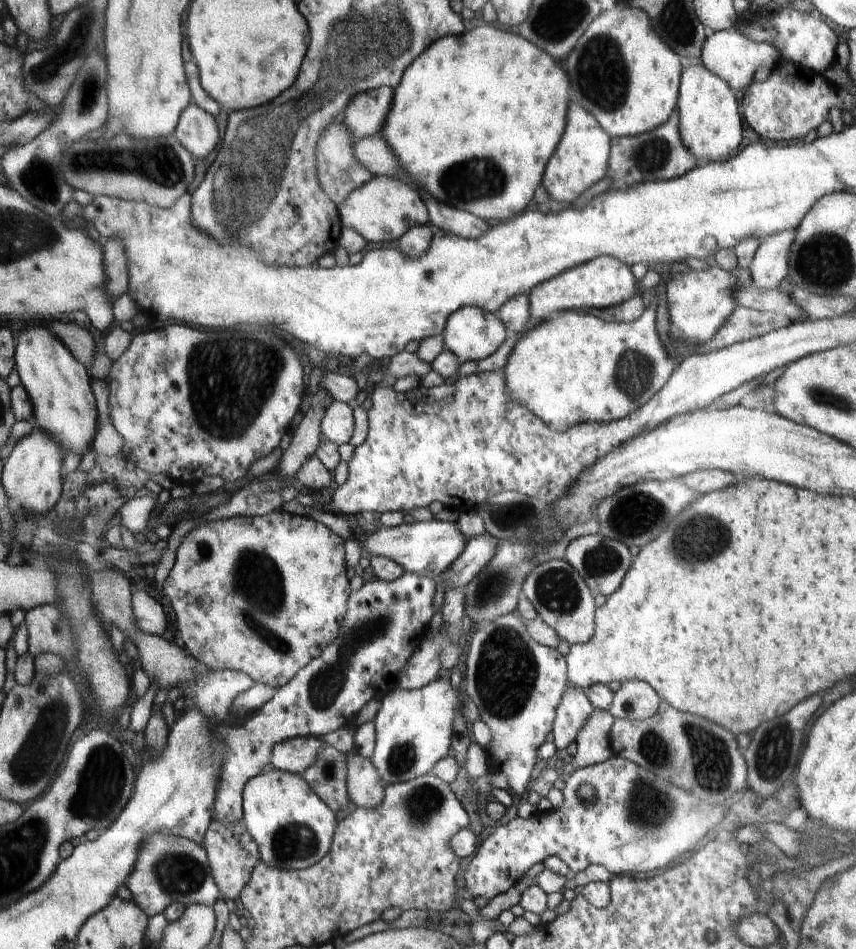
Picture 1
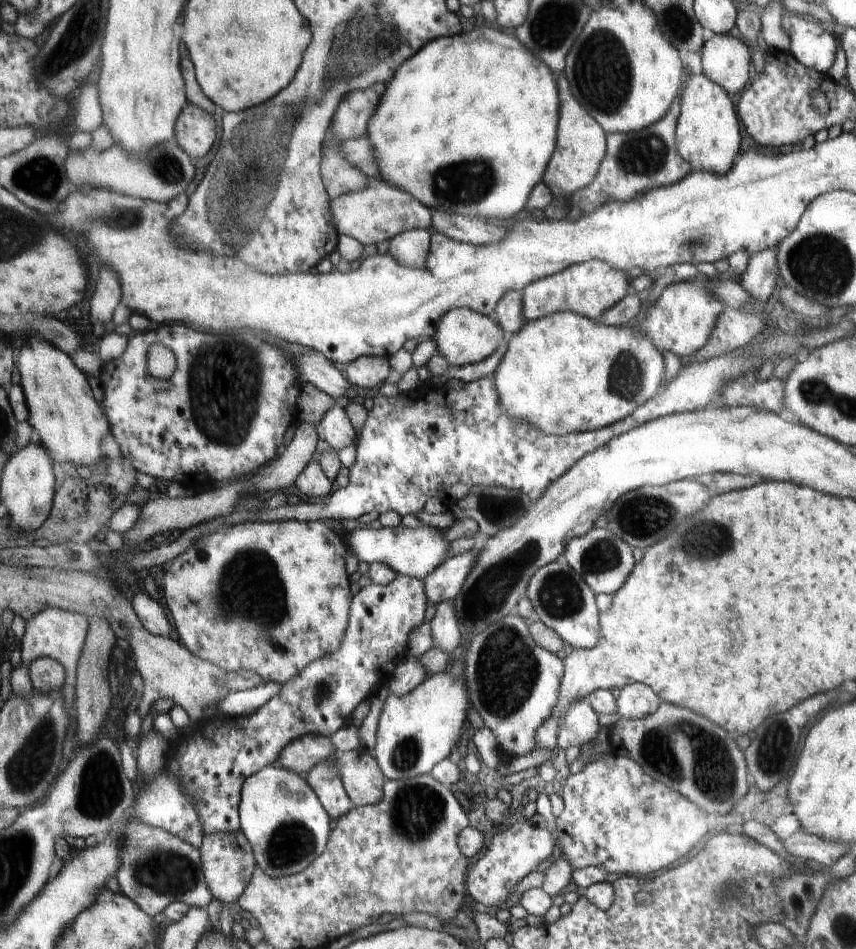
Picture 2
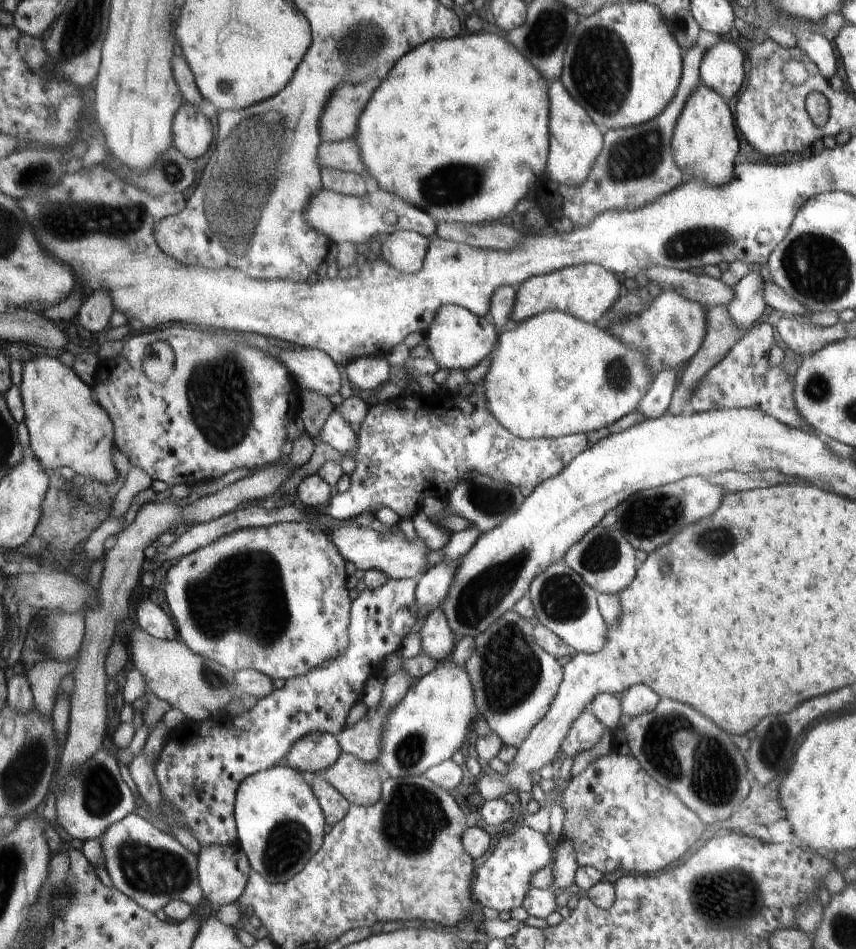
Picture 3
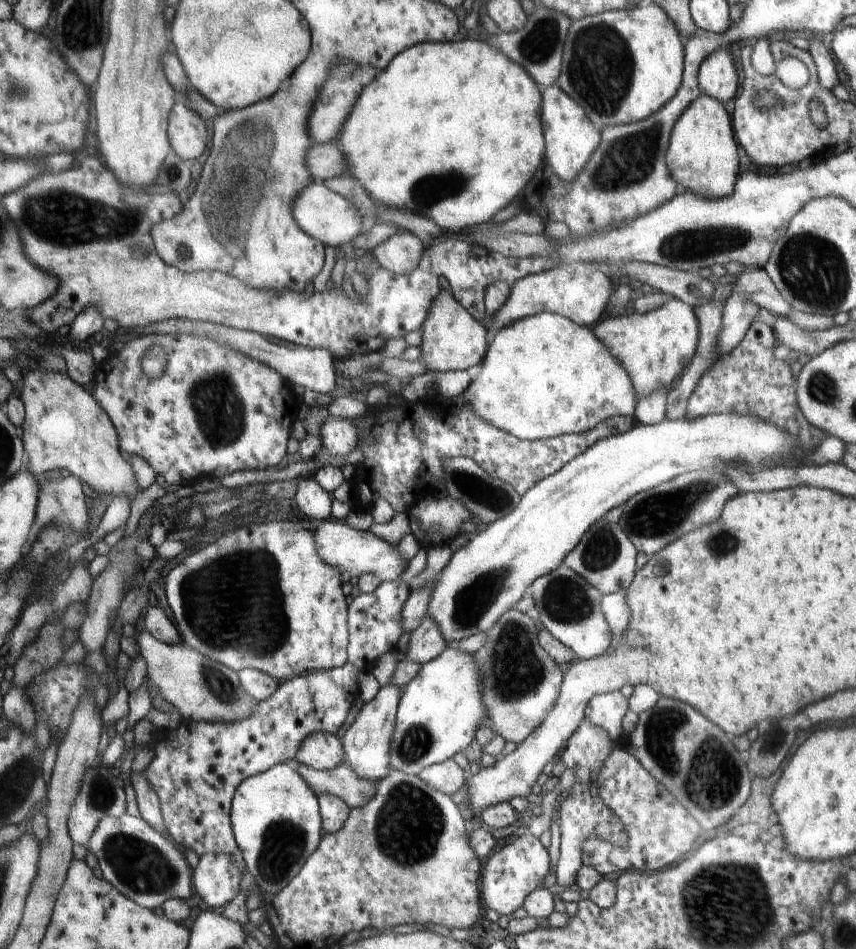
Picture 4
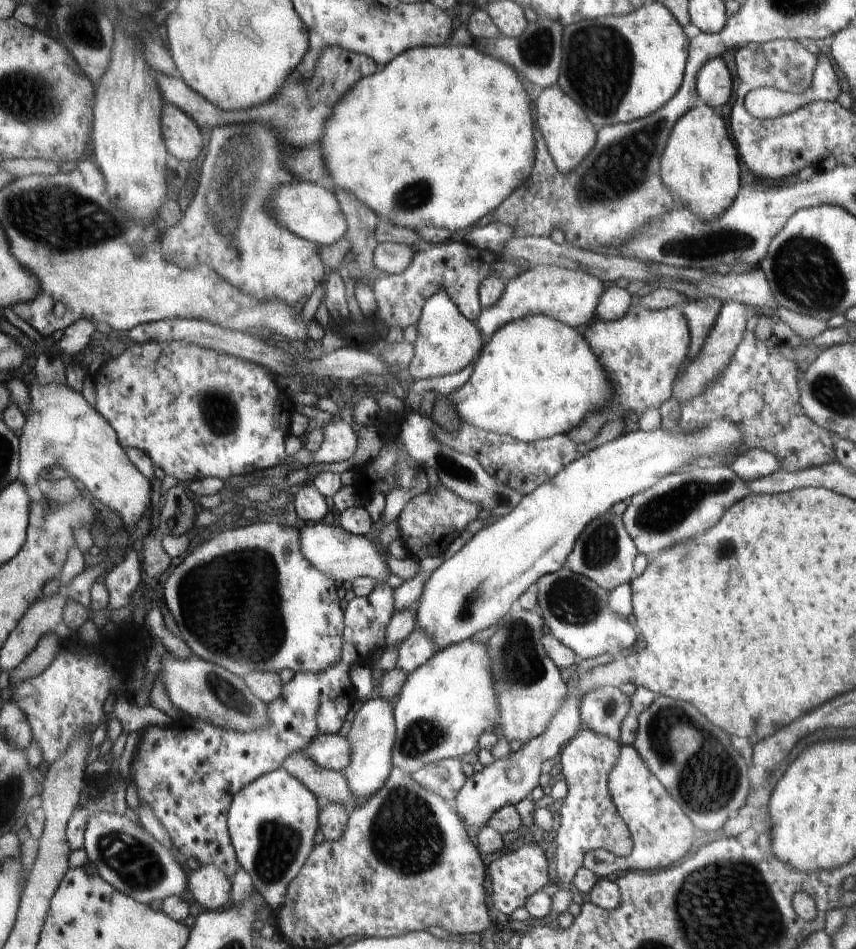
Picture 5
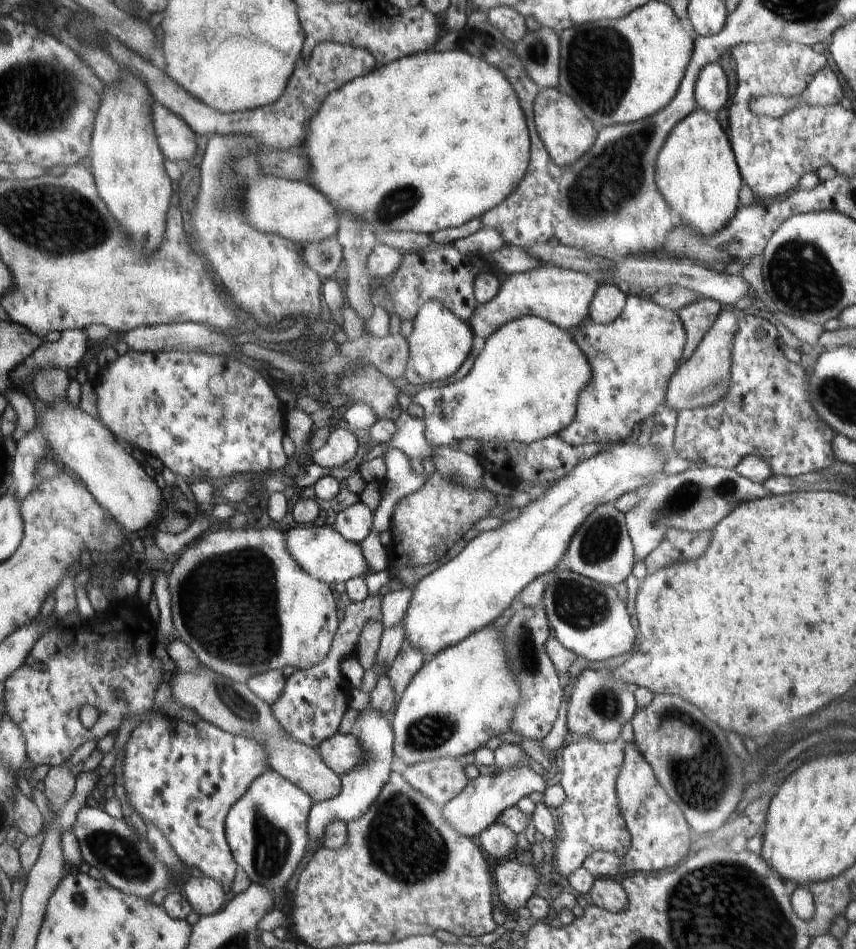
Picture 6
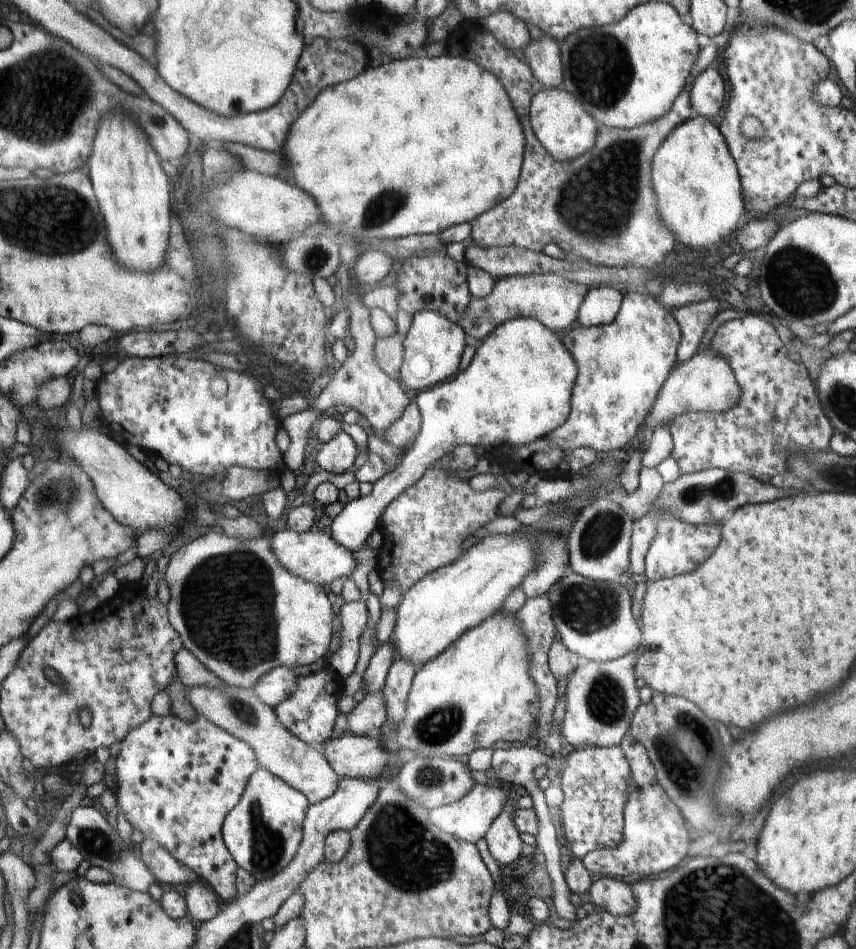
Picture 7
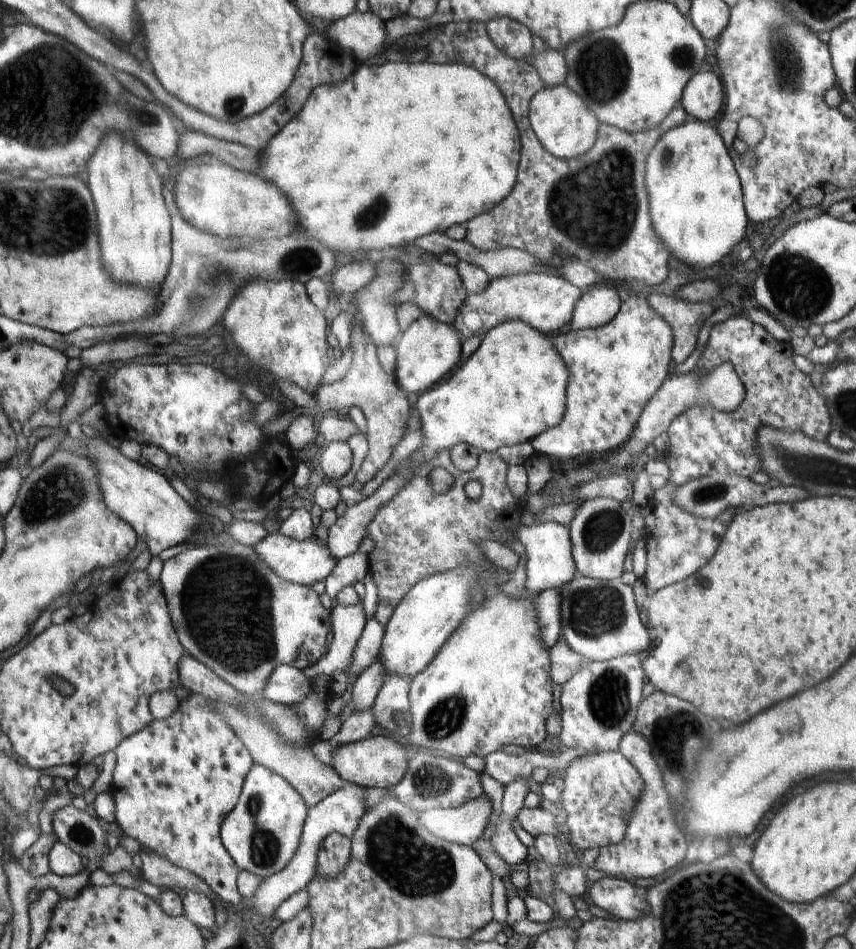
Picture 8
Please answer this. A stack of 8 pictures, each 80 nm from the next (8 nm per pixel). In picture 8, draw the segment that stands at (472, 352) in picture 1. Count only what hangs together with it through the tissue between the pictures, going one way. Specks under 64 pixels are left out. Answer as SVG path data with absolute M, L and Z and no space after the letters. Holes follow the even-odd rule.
M423 313L405 330L402 340L395 346L397 357L393 377L407 394L430 390L460 362L461 346L460 334L450 324Z

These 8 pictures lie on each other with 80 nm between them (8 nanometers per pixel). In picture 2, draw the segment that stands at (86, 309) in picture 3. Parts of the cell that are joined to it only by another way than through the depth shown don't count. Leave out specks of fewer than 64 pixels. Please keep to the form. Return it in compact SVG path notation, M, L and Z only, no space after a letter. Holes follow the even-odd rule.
M100 268L95 293L89 306L89 318L96 328L97 324L104 325L112 320L112 314L122 301L121 282L110 269Z

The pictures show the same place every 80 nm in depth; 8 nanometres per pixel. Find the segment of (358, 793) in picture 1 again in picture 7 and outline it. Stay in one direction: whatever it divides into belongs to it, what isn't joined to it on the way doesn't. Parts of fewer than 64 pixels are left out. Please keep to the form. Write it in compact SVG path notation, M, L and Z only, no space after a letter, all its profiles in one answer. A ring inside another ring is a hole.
M221 682L221 685L214 689L208 687L188 687L186 688L186 695L196 712L208 717L216 726L229 731L231 735L235 735L242 741L247 742L256 752L260 768L269 770L277 775L278 778L289 783L291 787L301 791L311 803L316 804L322 799L327 799L337 789L340 776L333 771L333 768L328 764L326 757L320 752L320 749L314 748L303 740L296 738L287 728L284 728L275 710L271 706L264 704L253 690L231 687Z

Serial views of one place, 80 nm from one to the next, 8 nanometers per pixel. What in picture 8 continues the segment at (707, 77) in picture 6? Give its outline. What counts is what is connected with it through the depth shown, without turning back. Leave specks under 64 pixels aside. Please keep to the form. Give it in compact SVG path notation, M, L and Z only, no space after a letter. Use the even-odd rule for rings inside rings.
M714 67L696 74L685 86L684 96L680 102L690 118L708 123L712 120L724 102L724 89L719 76L714 76Z

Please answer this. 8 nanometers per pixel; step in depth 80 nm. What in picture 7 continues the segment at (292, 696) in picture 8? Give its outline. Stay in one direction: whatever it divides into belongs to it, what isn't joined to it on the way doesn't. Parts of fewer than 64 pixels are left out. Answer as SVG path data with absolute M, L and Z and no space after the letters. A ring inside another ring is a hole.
M286 665L265 674L252 690L268 706L274 708L279 702L289 699L297 689L297 675Z

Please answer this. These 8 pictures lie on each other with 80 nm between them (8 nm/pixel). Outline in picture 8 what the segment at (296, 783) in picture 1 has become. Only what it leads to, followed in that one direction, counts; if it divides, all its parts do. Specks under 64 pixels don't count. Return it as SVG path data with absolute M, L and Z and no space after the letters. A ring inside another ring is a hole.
M254 763L244 776L236 806L221 824L221 841L240 870L272 877L293 860L301 844L305 799L282 775Z

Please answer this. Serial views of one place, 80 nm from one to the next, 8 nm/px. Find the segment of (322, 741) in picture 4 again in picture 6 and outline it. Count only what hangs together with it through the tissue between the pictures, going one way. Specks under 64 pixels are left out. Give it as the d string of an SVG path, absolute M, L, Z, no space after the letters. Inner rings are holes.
M356 733L333 734L317 748L322 760L337 774L344 775L365 764L367 754Z

